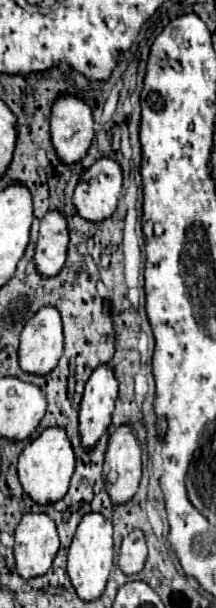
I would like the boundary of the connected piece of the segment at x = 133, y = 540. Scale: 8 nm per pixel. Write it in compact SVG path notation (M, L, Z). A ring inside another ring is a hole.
M135 529L123 539L123 545L121 545L121 551L119 551L119 561L117 561L119 569L125 575L137 575L143 569L145 559L147 559L145 537L139 529Z

